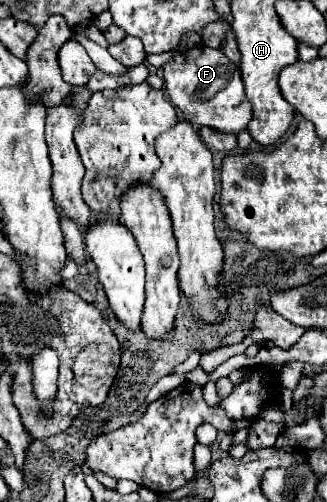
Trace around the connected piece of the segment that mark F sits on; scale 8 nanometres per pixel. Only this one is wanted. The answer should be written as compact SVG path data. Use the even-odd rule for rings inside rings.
M201 46L175 54L163 66L163 80L169 100L195 126L211 126L221 132L237 134L247 128L251 120L251 104L245 98L243 80L237 64L233 64L223 50Z

